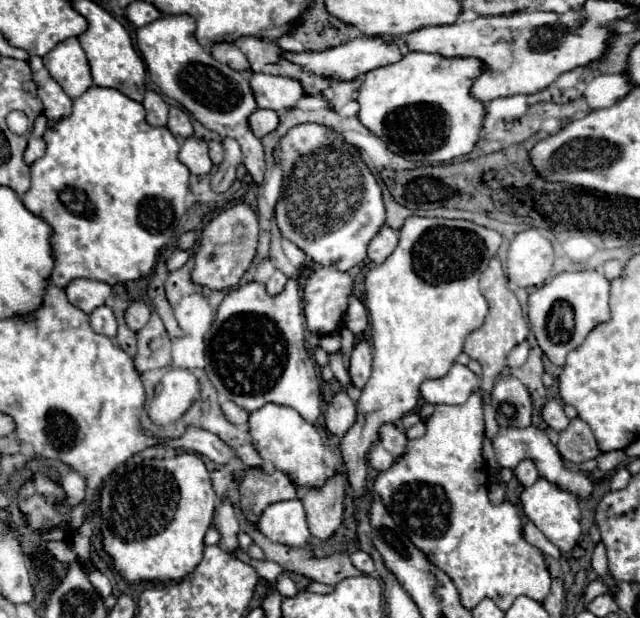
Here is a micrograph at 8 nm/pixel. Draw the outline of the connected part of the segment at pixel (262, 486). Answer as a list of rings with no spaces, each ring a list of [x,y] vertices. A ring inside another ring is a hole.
[[[248,469],[240,483],[238,493],[240,493],[240,511],[252,525],[258,523],[262,511],[268,505],[298,497],[298,489],[292,485],[288,475],[284,475],[282,471],[266,473],[262,469]]]

